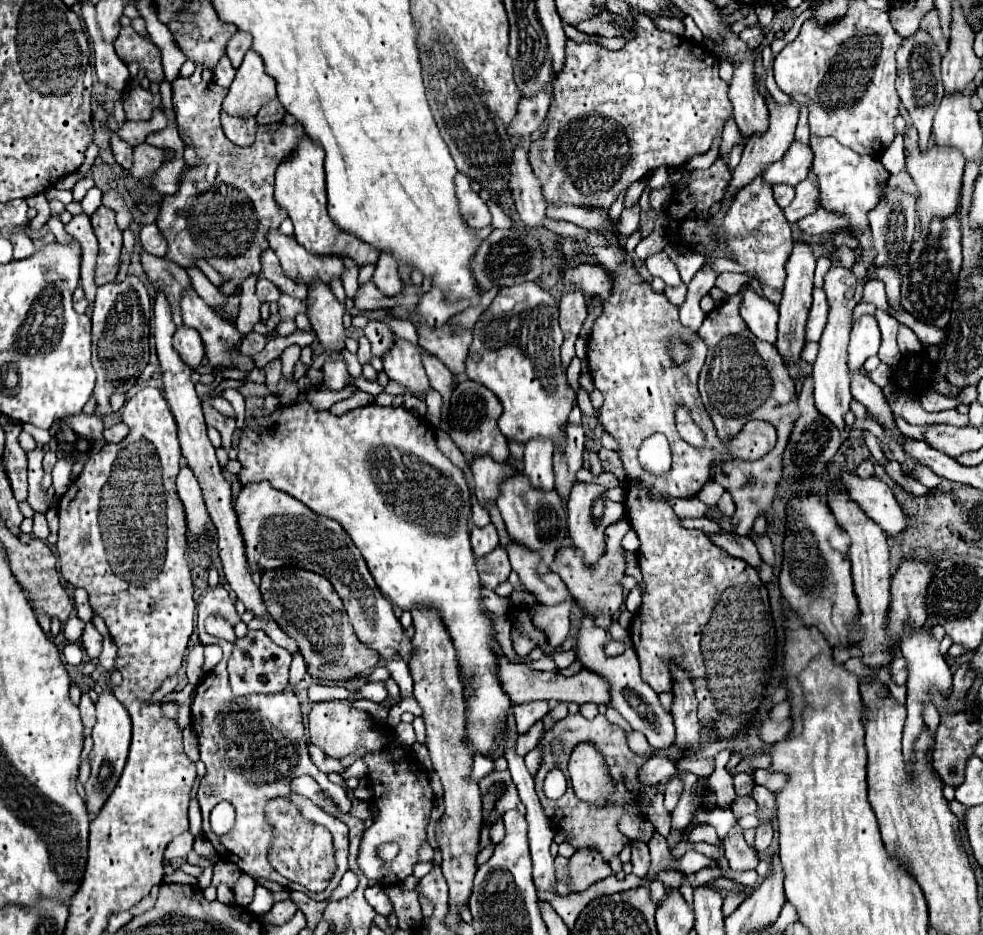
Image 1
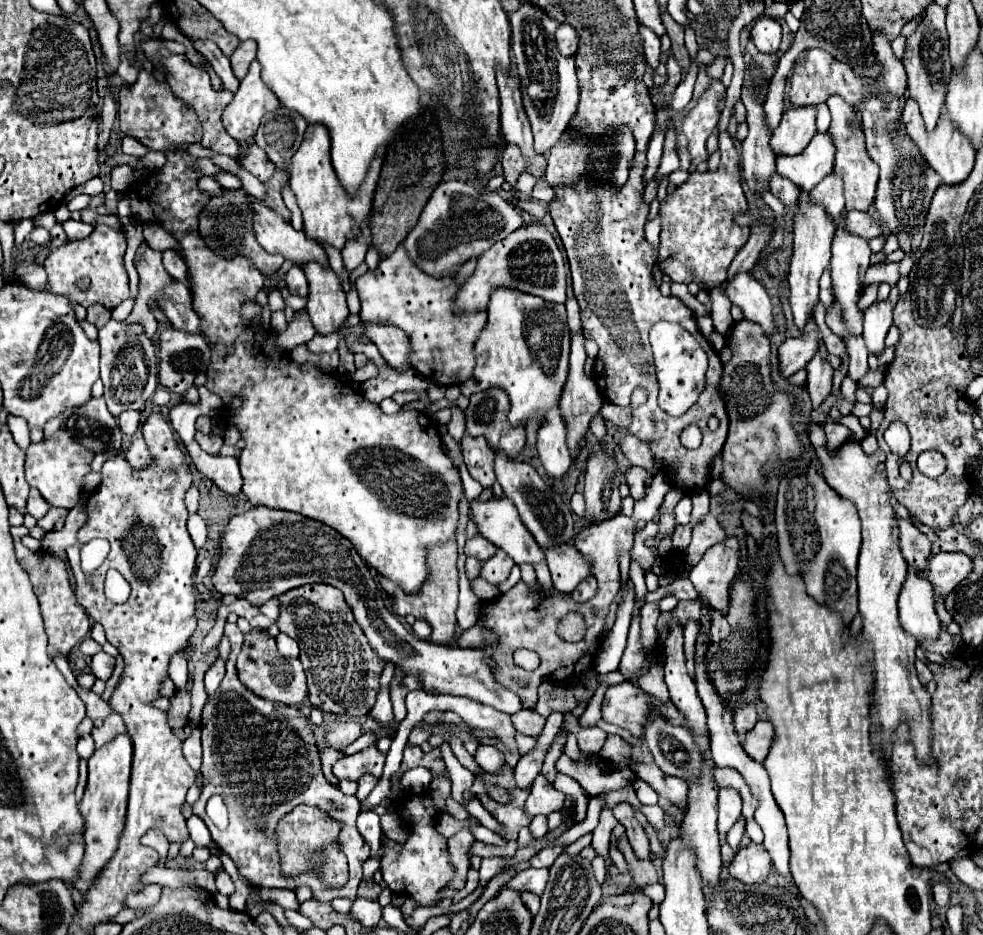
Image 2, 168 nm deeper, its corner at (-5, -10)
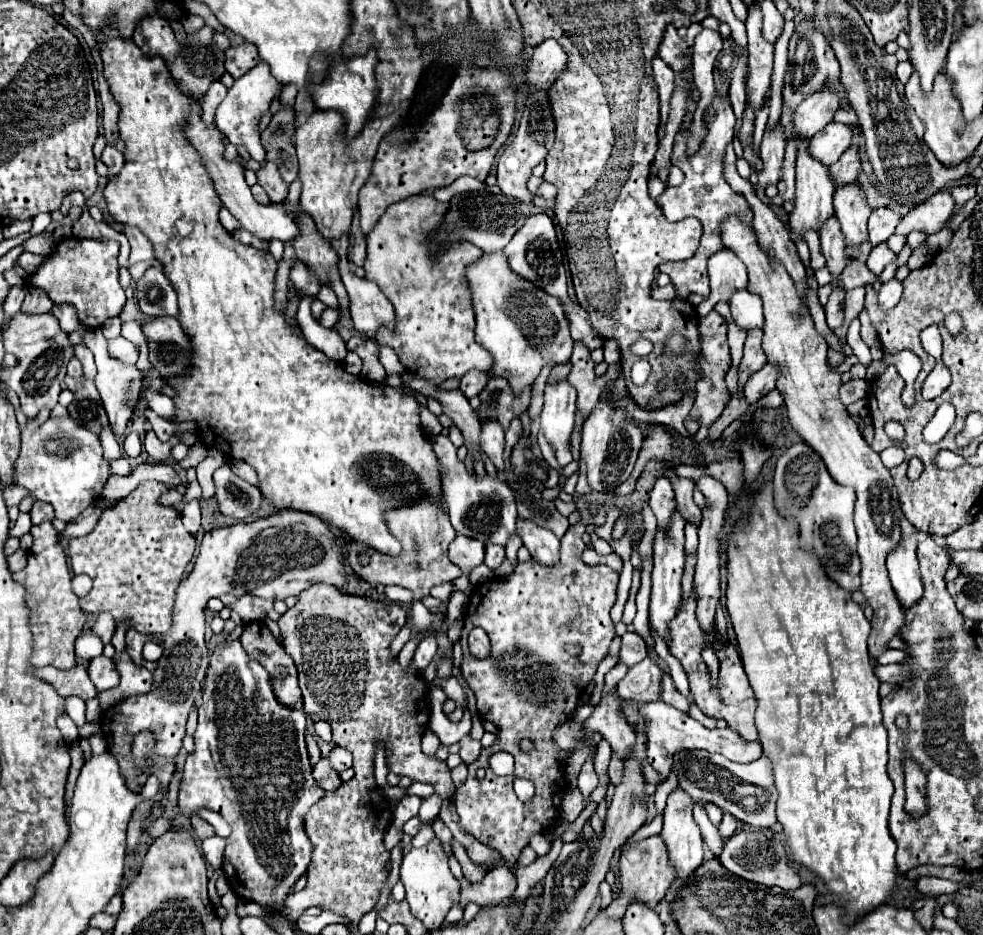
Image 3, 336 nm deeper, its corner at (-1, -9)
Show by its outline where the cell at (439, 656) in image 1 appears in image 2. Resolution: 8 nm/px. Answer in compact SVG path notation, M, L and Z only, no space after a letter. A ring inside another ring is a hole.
M449 540L447 544L437 544L437 548L433 548L427 556L427 570L429 576L423 582L423 588L419 588L419 592L415 594L407 594L403 590L397 588L395 582L389 582L385 576L377 576L379 584L383 586L383 590L395 598L393 602L393 612L397 616L407 616L413 614L415 618L423 618L431 624L433 634L431 634L431 642L435 644L443 644L443 646L451 646L455 642L455 628L457 628L457 620L455 620L455 610L457 610L457 594L459 594L459 570L457 570L457 542Z

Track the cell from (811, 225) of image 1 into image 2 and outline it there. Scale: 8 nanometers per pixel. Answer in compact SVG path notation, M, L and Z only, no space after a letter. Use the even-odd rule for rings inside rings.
M859 210L845 212L843 224L851 234L857 234L863 238L875 238L875 236L883 234L883 228L879 226L879 222L869 212L859 212Z

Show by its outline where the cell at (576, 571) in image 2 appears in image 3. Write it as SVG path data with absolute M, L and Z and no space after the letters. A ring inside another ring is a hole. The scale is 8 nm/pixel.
M525 519L517 521L517 535L523 545L529 549L531 557L541 565L557 565L559 563L559 539L551 535L551 531L543 531L543 527L535 527L535 523L527 523Z

